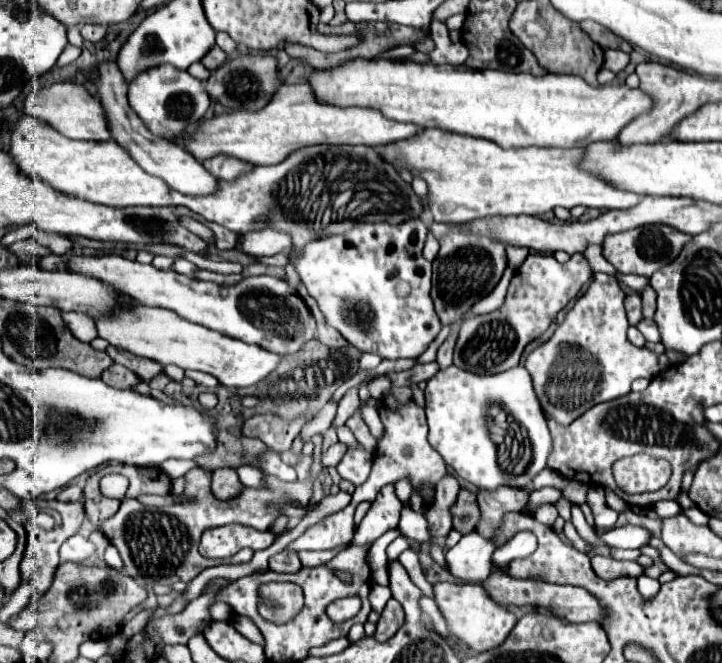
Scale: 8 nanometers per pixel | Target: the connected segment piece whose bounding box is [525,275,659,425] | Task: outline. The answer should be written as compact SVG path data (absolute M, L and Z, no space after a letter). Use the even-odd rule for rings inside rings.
M595 275L589 289L567 311L563 323L555 329L551 339L545 341L543 345L535 347L529 353L529 357L525 361L525 369L529 371L529 375L535 381L533 387L535 387L535 393L539 397L543 411L553 415L555 421L569 425L571 421L575 421L581 413L585 413L593 405L627 395L631 391L631 383L637 377L653 379L659 373L657 355L653 351L645 349L645 347L643 349L635 347L627 339L629 321L627 321L627 315L625 315L623 301L625 301L625 293L621 291L621 287L619 287L619 283L613 275Z

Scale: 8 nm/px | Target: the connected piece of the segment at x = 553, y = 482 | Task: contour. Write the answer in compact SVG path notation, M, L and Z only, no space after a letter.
M545 469L543 473L539 473L539 477L535 477L535 481L533 481L533 487L535 487L535 489L541 489L541 487L549 486L555 487L555 489L559 489L559 491L563 491L567 483L568 480L556 471Z

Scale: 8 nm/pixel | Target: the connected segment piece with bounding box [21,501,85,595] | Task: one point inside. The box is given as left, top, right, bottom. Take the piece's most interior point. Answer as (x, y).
(40, 561)

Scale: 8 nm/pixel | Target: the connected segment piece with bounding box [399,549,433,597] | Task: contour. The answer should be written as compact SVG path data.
M413 549L403 551L403 553L399 555L399 563L401 563L401 565L407 569L407 573L409 573L411 581L413 581L413 583L415 583L415 585L417 585L417 587L423 591L423 595L433 597L433 585L431 585L431 583L425 579L417 553L415 553Z

